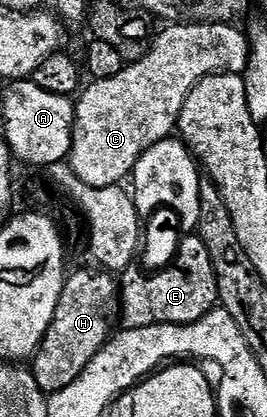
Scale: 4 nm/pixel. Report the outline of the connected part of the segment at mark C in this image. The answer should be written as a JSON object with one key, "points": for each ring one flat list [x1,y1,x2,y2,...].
{"points":[[199,20,192,22,184,22,181,26,172,26,176,24,165,25,168,27,166,27,161,34,157,33,155,37,153,37,152,47,148,49,146,56,142,56,142,60,127,63,124,70,118,72,118,76,110,76,110,80,92,80,83,87,82,93,74,102,76,115,74,116,74,124,72,125,72,150,67,156,67,161,71,165,72,173,78,176,78,180,82,180,82,184,90,184,94,188,121,185,121,183,131,175,133,168,136,167,138,160,143,156,146,150,151,148,154,144,158,144,164,138,173,137,174,131,177,129,180,120,180,113,186,104,186,96,190,96,190,92,201,80,207,78,209,74,217,72,243,75,244,70,247,68,248,57,251,54,247,33,245,33,244,30,240,31,238,28,239,25,229,24,227,22,202,22]]}

